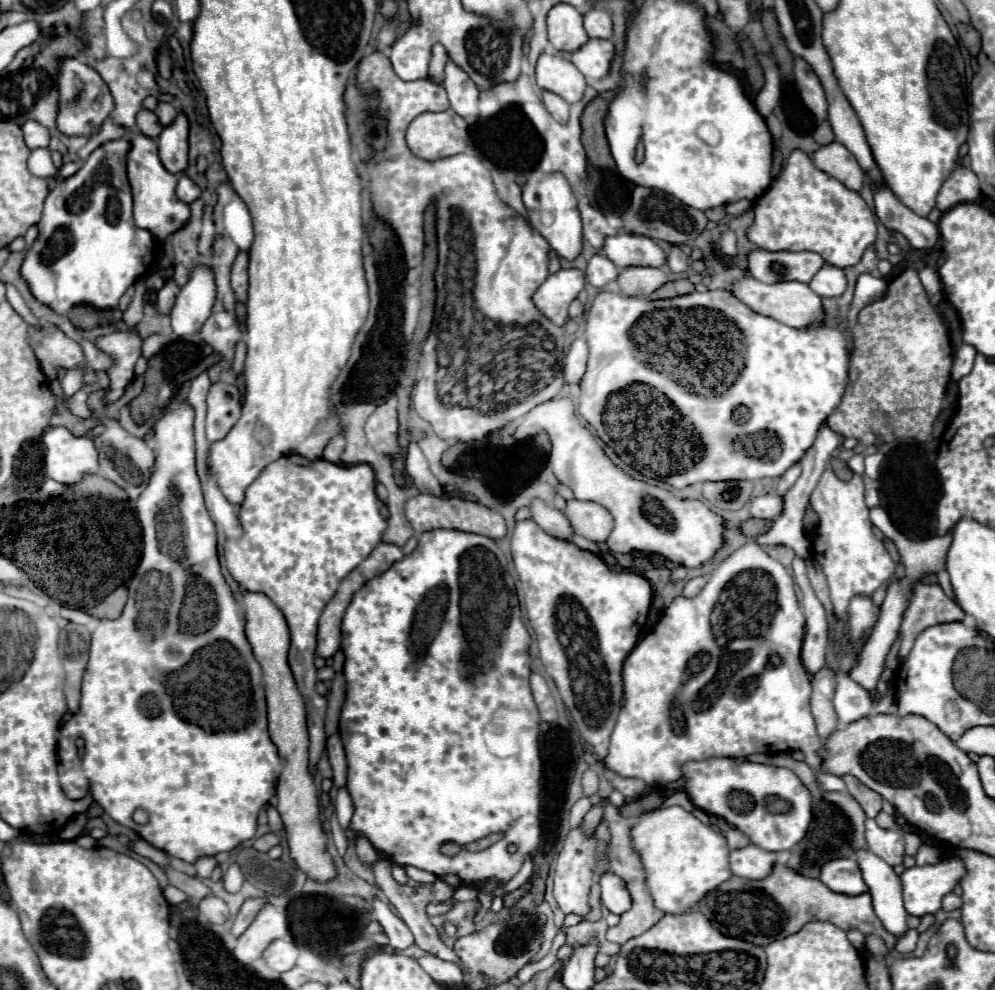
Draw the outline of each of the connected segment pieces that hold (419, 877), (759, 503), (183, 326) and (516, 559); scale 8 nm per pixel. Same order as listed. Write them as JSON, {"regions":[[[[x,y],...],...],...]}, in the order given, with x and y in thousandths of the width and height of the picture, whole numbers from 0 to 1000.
{"regions":[[[[408,876],[408,884],[418,892],[434,892],[434,890],[438,890],[438,884],[434,884],[430,880],[422,880],[418,876]]],[[[772,498],[756,504],[754,520],[762,524],[780,524],[786,518],[786,502],[782,498]]],[[[197,270],[191,284],[177,298],[173,310],[173,332],[177,338],[195,338],[203,332],[205,324],[211,320],[211,312],[217,300],[215,278],[207,270]]],[[[535,524],[519,528],[513,555],[519,583],[523,583],[527,593],[531,627],[541,645],[545,672],[557,686],[563,704],[575,722],[577,736],[591,753],[595,753],[599,765],[605,769],[611,761],[613,740],[625,710],[625,670],[643,645],[655,609],[655,593],[651,585],[641,579],[631,576],[619,579],[621,577],[614,575],[601,561],[587,557],[573,546],[553,542]]]]}

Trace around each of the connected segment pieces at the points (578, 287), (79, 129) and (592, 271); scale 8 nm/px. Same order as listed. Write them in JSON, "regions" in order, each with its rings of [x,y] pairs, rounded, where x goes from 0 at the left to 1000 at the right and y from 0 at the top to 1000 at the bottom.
{"regions":[[[[563,272],[555,276],[537,296],[539,310],[559,328],[571,324],[571,310],[587,292],[587,276],[583,272]]],[[[80,58],[76,60],[64,60],[60,64],[60,116],[58,116],[58,132],[66,136],[92,136],[101,130],[105,120],[115,110],[115,100],[111,96],[109,86],[105,80],[88,68]]],[[[599,256],[599,258],[591,264],[589,284],[591,284],[593,288],[597,288],[597,290],[607,290],[607,288],[611,288],[613,284],[617,284],[619,278],[621,278],[621,272],[619,272],[619,268],[617,268],[611,260]]]]}

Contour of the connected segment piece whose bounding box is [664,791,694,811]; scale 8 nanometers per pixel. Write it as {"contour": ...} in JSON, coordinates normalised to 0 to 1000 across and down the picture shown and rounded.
{"contour":[[[685,799],[677,801],[675,805],[671,805],[667,813],[669,813],[669,815],[675,815],[675,813],[683,813],[683,815],[687,815],[687,817],[693,817],[693,819],[697,817],[695,809],[693,809],[693,807],[691,807],[691,803],[689,803],[689,801],[685,801]]]}

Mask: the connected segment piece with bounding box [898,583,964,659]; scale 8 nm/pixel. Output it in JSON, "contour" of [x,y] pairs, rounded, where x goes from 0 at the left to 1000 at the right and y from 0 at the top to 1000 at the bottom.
{"contour":[[[919,589],[919,593],[915,595],[915,609],[905,629],[903,664],[911,666],[915,656],[919,654],[921,643],[933,633],[959,627],[969,627],[969,617],[963,613],[963,609],[949,601],[945,591]]]}

